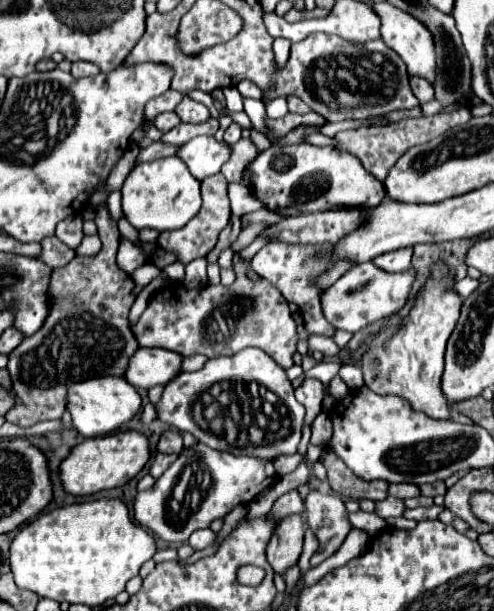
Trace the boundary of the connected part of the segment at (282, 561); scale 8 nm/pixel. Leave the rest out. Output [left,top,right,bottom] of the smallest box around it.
[265,515,305,575]

